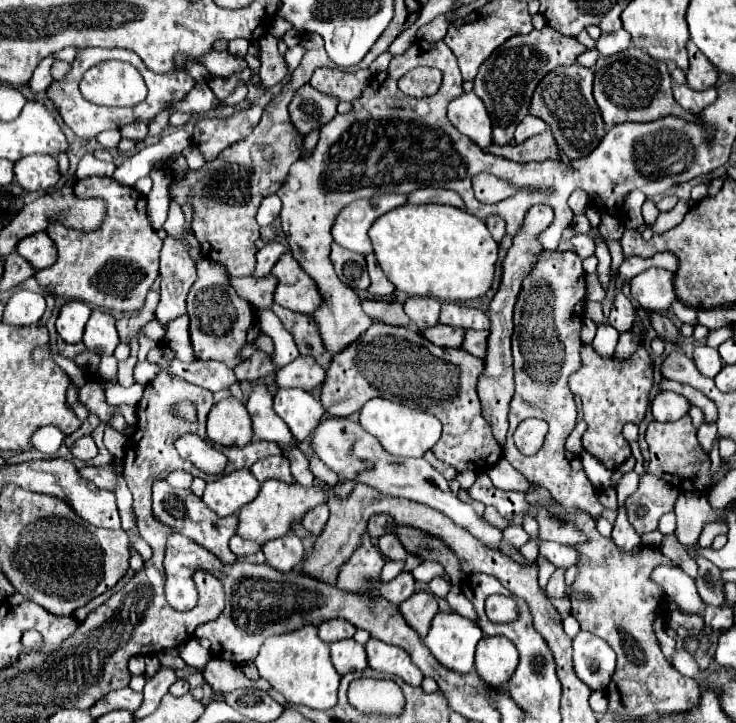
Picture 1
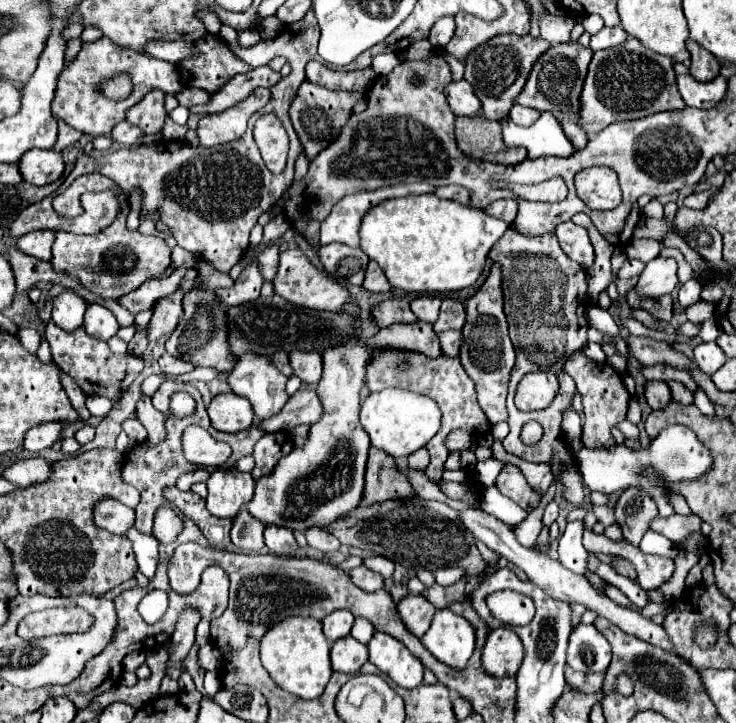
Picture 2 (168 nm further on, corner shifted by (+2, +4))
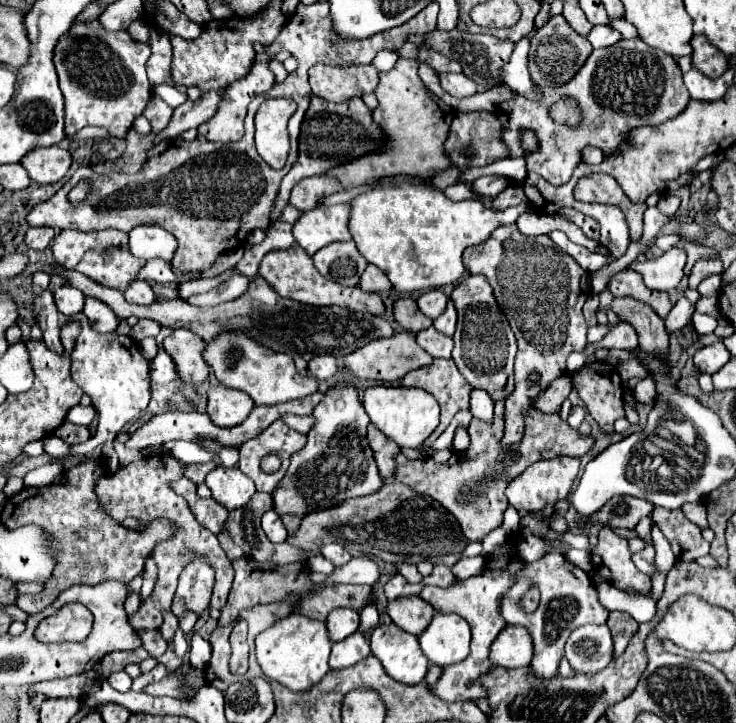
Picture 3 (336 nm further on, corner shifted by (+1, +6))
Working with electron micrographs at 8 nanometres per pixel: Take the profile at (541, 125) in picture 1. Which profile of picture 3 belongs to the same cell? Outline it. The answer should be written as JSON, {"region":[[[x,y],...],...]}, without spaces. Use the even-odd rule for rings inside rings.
{"region":[[[638,36],[620,40],[616,46],[594,50],[586,64],[578,70],[576,78],[560,88],[542,92],[544,100],[540,104],[516,94],[514,100],[500,104],[496,114],[502,120],[502,138],[510,148],[510,156],[524,156],[528,170],[540,174],[552,184],[564,184],[570,180],[574,168],[582,160],[580,150],[584,146],[596,146],[602,152],[614,150],[624,140],[628,130],[646,124],[662,124],[668,118],[678,116],[690,102],[688,90],[682,82],[682,72],[674,56],[650,48]],[[562,98],[574,98],[578,102],[582,114],[580,124],[558,124],[550,118],[550,106]],[[522,128],[536,134],[538,150],[526,152],[522,148]]]}

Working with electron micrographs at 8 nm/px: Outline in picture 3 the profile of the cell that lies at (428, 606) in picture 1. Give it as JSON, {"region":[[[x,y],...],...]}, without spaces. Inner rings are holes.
{"region":[[[406,596],[388,602],[388,614],[398,628],[414,636],[420,636],[420,632],[430,624],[434,608],[418,596]]]}

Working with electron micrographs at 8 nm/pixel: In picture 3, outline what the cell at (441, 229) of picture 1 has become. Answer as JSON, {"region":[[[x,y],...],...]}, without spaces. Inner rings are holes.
{"region":[[[418,184],[374,188],[356,196],[350,204],[350,232],[360,254],[388,276],[394,290],[404,294],[456,284],[466,272],[462,252],[468,246],[486,242],[496,228],[514,224],[528,210],[528,204],[522,204],[492,212],[482,202],[454,202],[438,188]]]}

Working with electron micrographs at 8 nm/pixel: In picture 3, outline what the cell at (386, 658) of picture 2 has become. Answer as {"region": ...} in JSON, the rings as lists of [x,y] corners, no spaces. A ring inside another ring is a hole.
{"region":[[[386,622],[372,632],[372,654],[380,660],[390,678],[402,684],[420,684],[428,672],[428,658],[424,658],[418,638]]]}

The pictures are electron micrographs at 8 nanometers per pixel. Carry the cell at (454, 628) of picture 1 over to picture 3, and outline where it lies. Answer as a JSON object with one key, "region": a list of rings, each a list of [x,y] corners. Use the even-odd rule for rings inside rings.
{"region":[[[436,612],[418,638],[424,656],[442,668],[462,662],[470,654],[470,626],[458,614]]]}

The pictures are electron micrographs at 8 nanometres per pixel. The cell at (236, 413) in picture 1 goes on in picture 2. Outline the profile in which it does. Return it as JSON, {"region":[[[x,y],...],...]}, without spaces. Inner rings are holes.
{"region":[[[233,392],[213,396],[207,412],[211,418],[211,426],[221,432],[241,432],[255,420],[249,400]]]}

